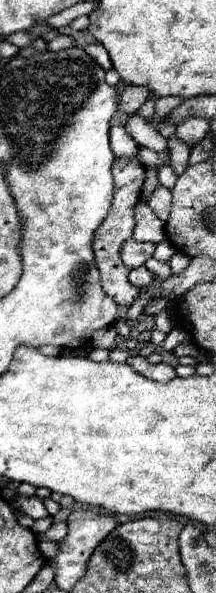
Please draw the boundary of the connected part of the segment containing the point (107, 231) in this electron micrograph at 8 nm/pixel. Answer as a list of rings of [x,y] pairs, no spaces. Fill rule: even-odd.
[[[138,158],[134,160],[116,160],[112,169],[114,170],[114,193],[110,212],[106,216],[106,220],[100,224],[100,228],[94,234],[94,256],[96,256],[96,264],[100,270],[100,280],[102,280],[102,288],[104,292],[116,302],[116,304],[124,304],[130,306],[132,300],[138,296],[140,288],[134,288],[128,282],[128,268],[122,264],[120,260],[120,244],[124,240],[128,240],[132,236],[132,228],[134,228],[134,206],[138,202],[140,190],[142,190],[142,182],[144,182],[144,168],[138,162]]]

